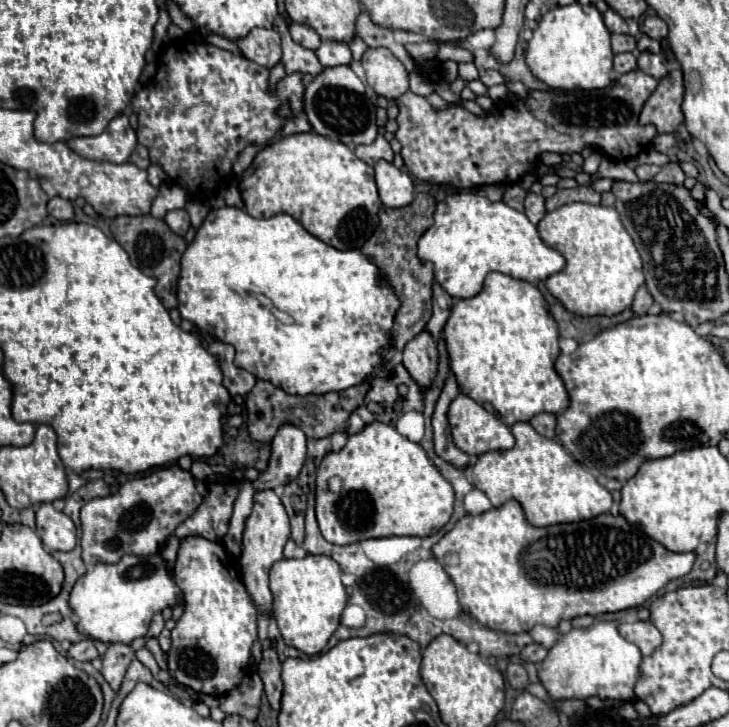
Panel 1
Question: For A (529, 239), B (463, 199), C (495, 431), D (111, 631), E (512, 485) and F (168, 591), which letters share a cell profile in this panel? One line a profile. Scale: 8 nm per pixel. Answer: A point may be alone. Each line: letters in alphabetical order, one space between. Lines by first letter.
A B
C
D F
E

